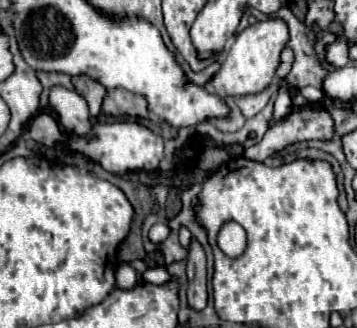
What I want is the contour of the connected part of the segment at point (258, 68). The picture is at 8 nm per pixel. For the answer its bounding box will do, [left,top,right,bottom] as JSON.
[210,17,290,97]

